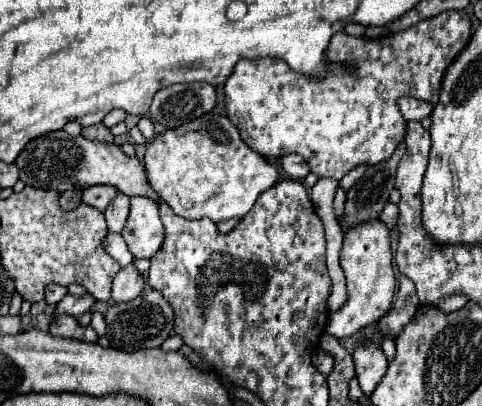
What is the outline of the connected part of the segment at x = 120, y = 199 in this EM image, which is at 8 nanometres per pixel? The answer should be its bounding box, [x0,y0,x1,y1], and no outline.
[105,193,129,233]

